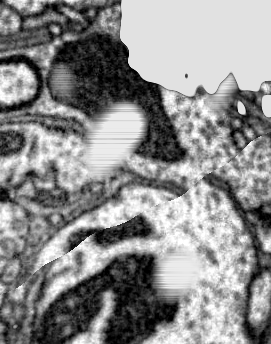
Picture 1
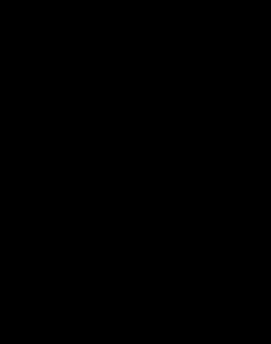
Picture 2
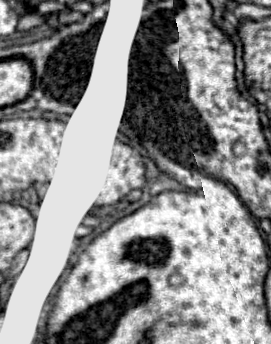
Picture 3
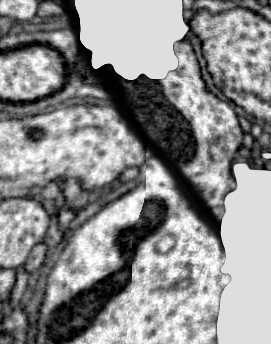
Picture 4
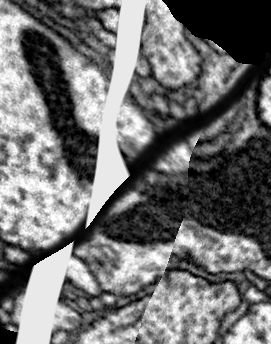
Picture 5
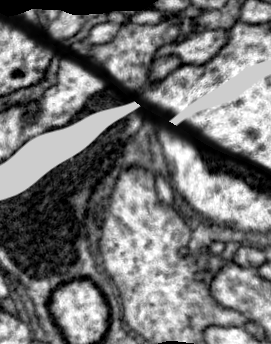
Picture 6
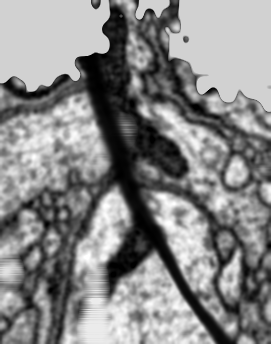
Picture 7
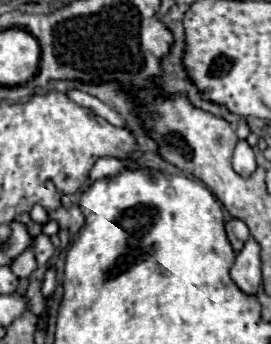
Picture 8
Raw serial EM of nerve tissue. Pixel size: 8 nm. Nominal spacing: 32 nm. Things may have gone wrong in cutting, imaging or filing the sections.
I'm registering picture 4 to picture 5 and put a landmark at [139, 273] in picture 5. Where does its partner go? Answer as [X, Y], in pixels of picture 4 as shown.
[211, 114]

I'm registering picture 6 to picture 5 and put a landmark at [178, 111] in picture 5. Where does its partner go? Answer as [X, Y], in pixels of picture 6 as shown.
[203, 251]

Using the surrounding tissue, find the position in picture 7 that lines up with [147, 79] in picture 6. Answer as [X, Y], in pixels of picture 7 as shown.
[220, 229]

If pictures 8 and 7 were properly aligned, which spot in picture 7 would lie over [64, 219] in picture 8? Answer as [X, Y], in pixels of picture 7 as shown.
[73, 205]

